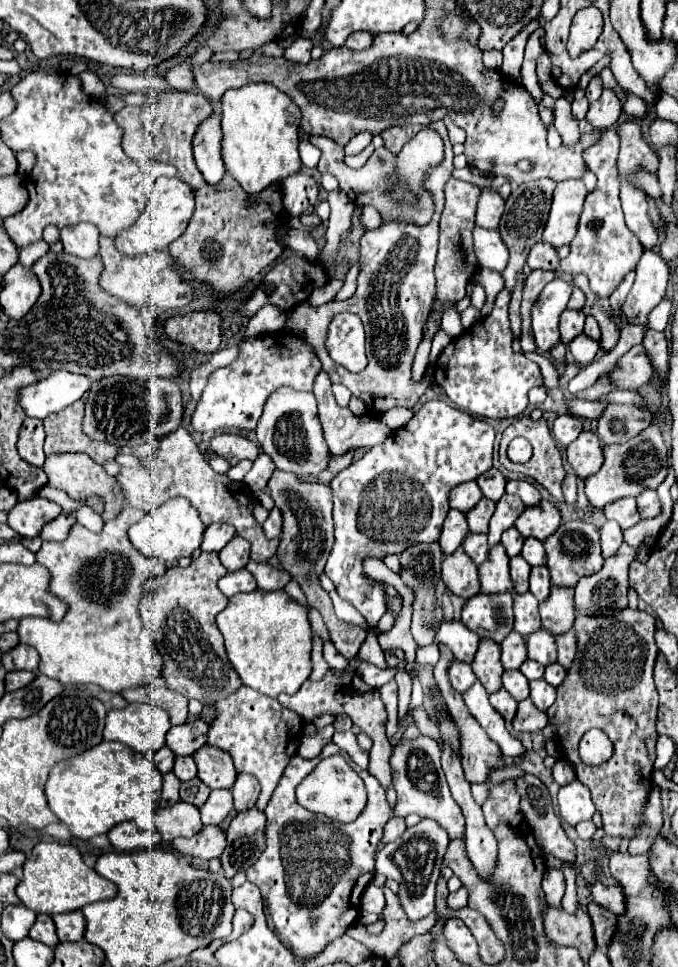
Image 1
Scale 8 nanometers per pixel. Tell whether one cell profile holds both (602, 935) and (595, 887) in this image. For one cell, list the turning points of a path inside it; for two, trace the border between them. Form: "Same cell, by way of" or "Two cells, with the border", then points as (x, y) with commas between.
Two cells, with the border (593, 901), (603, 906), (603, 908), (607, 908), (607, 910), (610, 910), (611, 912), (613, 912), (613, 914), (617, 915)

